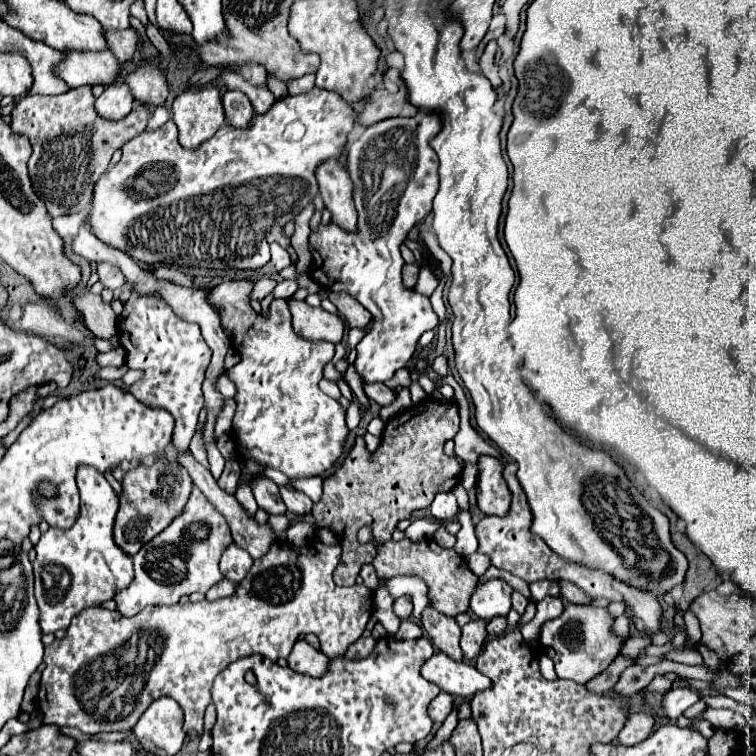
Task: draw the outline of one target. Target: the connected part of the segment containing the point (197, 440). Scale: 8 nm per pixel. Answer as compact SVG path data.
M197 432L197 434L193 436L193 440L191 440L189 450L191 450L191 454L195 456L195 460L199 460L203 466L207 466L207 460L205 460L205 448L203 448L201 438L203 438L203 434L201 434L201 432Z

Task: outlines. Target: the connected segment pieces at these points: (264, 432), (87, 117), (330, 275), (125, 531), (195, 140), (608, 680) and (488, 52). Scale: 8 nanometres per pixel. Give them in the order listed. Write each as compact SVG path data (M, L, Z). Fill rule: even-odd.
M229 280L211 290L211 302L221 304L221 322L227 330L231 330L233 346L241 354L241 362L227 370L227 376L237 386L237 412L233 418L237 454L241 458L253 458L263 466L277 468L293 480L319 476L325 470L329 470L341 456L345 438L349 434L345 426L345 410L341 408L341 404L319 390L323 366L333 358L335 346L331 342L311 342L295 334L291 326L287 300L273 300L269 318L263 318L263 314L253 312L253 308L249 306L251 286L251 280Z
M79 86L59 96L21 98L11 114L11 128L31 140L33 156L29 160L29 176L51 216L85 210L93 200L95 182L107 172L113 152L147 128L147 104L137 102L125 118L107 120L93 110L93 100L91 88Z
M419 112L411 118L389 118L385 122L369 126L359 136L359 140L347 146L347 162L345 162L345 168L353 182L353 200L359 210L357 232L341 230L339 226L329 222L319 224L319 228L309 236L309 252L313 256L313 264L309 268L311 278L317 280L327 290L333 292L345 290L373 316L369 332L357 344L355 368L361 374L363 382L385 382L395 374L397 368L405 368L417 350L421 334L437 328L439 324L429 298L403 286L401 268L405 262L399 252L399 246L403 244L411 228L419 224L423 218L427 218L427 214L431 212L431 202L439 190L437 154L429 146L429 140L433 138L433 134L439 132L439 128L441 118L429 112Z
M159 456L151 466L139 464L137 468L129 470L123 476L121 484L123 492L119 494L119 512L113 536L115 544L121 546L127 556L135 556L145 542L161 534L161 530L165 530L173 522L173 518L183 512L193 490L193 480L177 460L167 460L165 456Z
M213 84L181 92L173 102L171 114L179 130L179 142L185 148L197 148L225 122L221 94Z
M617 656L615 662L611 662L611 666L609 666L603 674L599 674L599 678L593 678L593 682L587 682L589 690L593 690L595 694L605 694L605 692L609 692L609 690L615 686L615 682L619 680L619 676L623 674L623 670L629 668L631 664L635 664L633 658Z
M491 40L491 42L487 42L487 46L485 46L485 50L483 50L481 58L479 58L479 66L481 66L483 76L485 76L495 88L501 84L499 66L495 64L495 54L497 54L497 50L499 50L499 48L497 48L497 42Z

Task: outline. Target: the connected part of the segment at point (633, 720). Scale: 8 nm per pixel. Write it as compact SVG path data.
M645 712L629 714L627 724L619 732L619 742L625 746L635 746L643 742L645 738L649 738L649 734L653 732L653 726L655 726L655 716Z

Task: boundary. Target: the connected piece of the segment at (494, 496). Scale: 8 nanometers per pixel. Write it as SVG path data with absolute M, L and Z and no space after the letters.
M493 456L479 458L477 506L485 516L505 516L511 506L511 492L503 478L503 464Z

